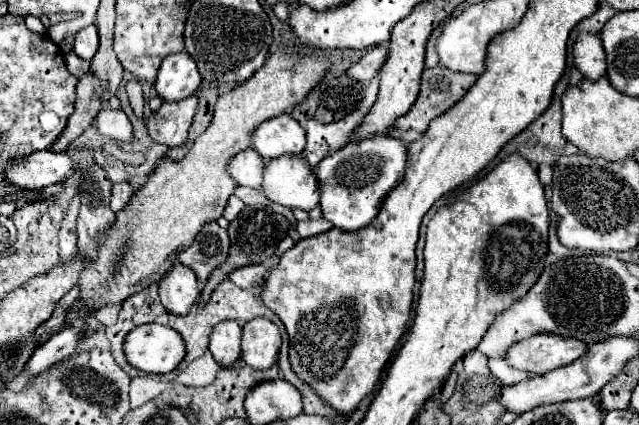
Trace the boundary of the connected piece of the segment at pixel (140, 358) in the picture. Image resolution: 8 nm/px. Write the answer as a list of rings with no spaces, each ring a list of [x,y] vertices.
[[[146,323],[132,329],[124,341],[124,353],[132,367],[146,373],[170,373],[186,355],[182,337],[170,327]]]

